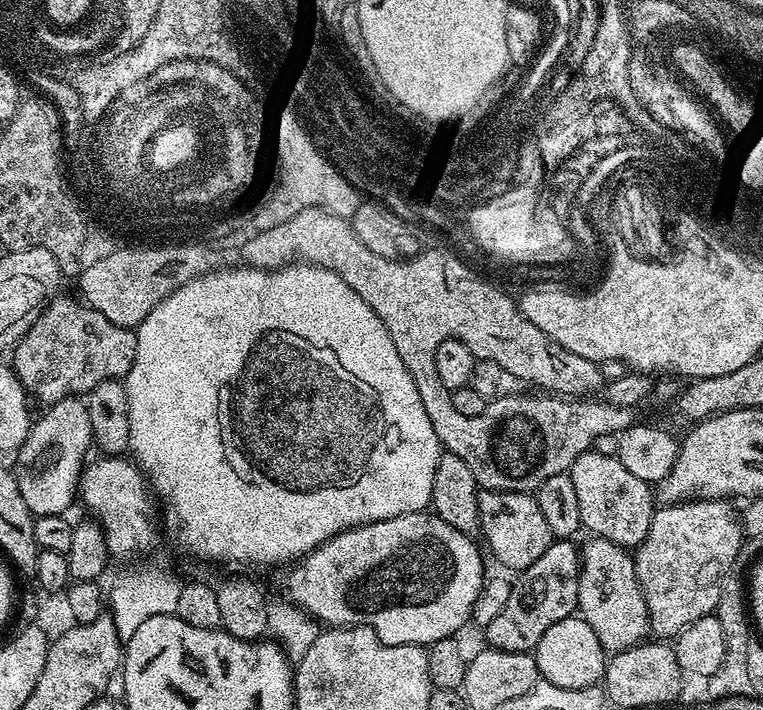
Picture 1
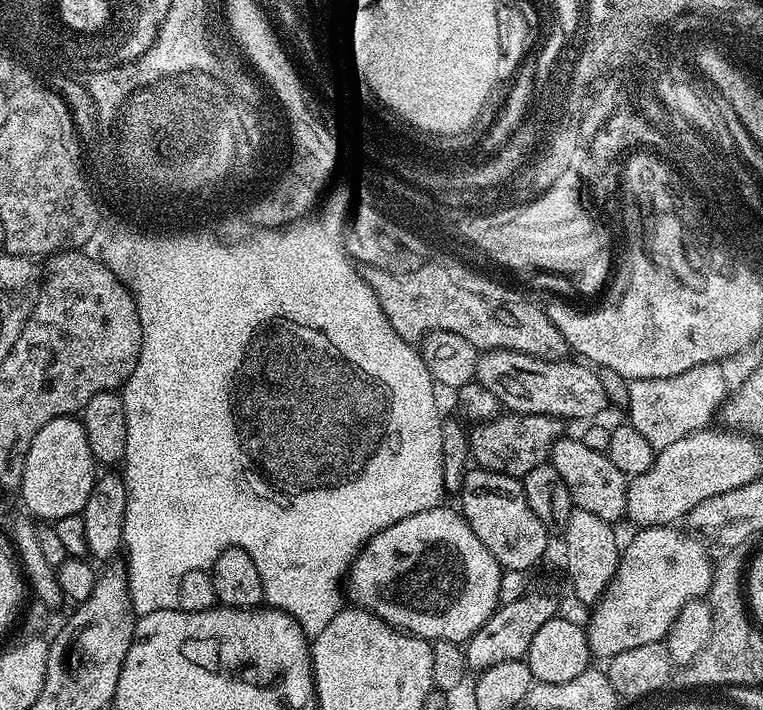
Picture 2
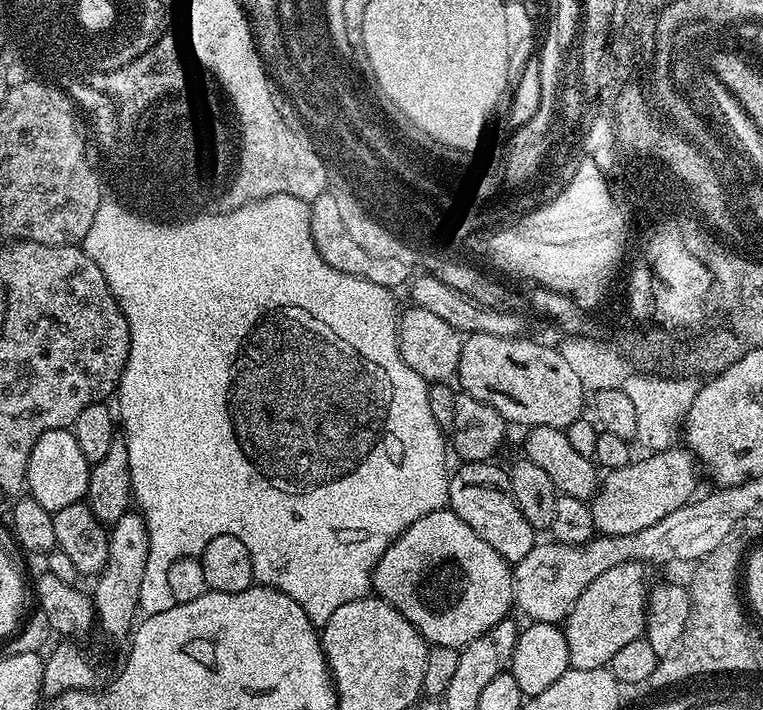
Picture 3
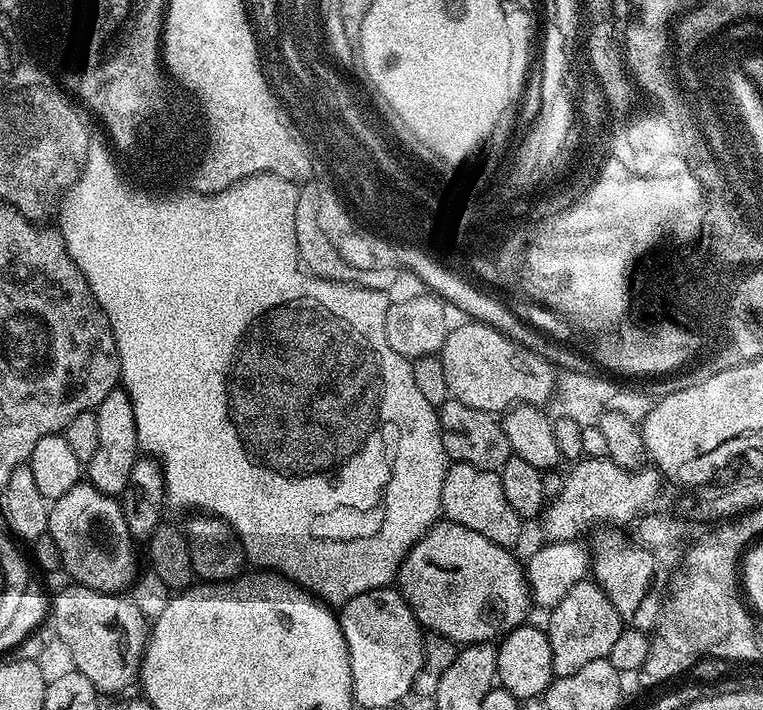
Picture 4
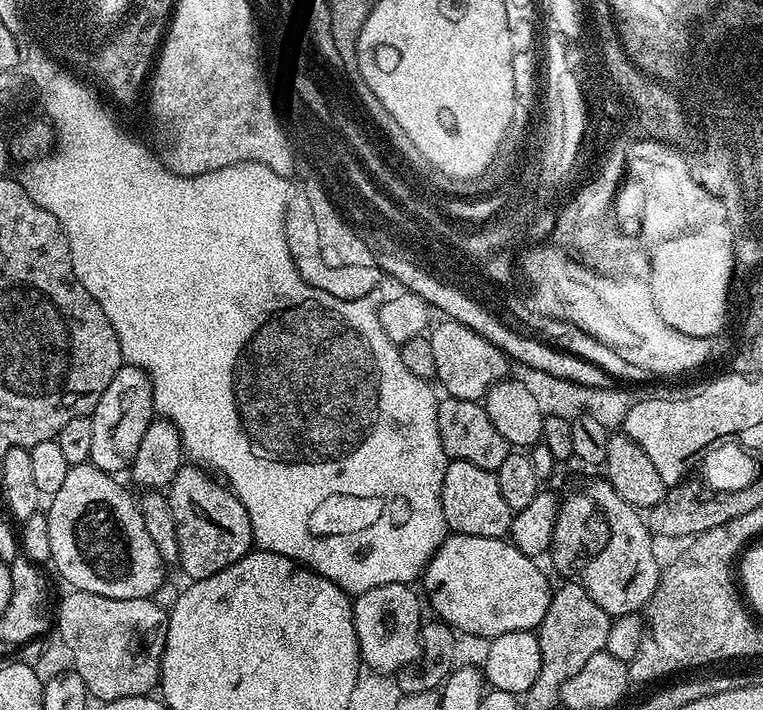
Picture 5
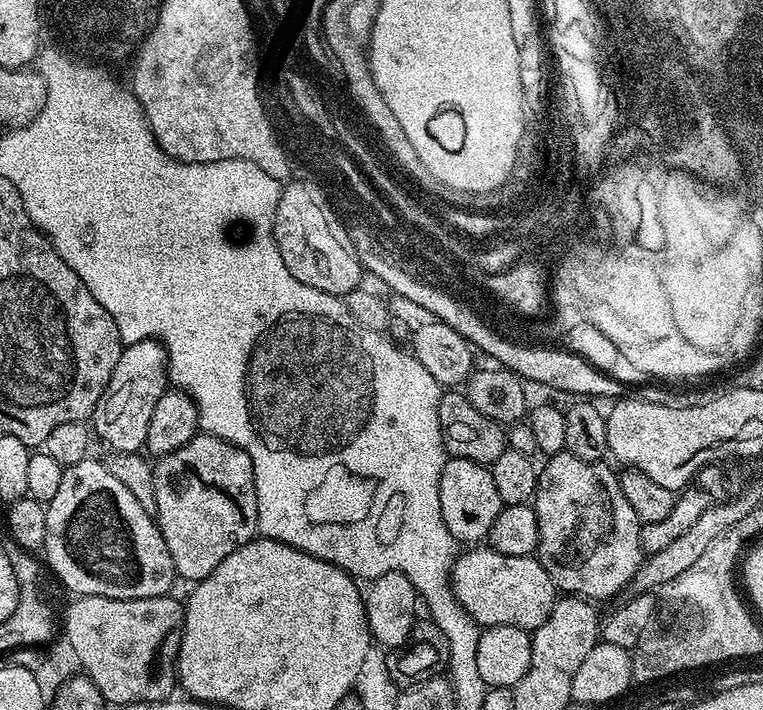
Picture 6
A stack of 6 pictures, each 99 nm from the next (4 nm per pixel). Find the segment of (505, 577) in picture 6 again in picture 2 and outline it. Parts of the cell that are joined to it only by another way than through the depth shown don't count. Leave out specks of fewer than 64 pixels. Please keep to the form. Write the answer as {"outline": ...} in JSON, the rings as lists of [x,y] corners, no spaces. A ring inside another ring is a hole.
{"outline":[[[437,506],[422,510],[368,539],[346,576],[355,607],[373,612],[379,620],[429,642],[454,640],[467,642],[491,618],[500,604],[499,562],[478,542],[474,530],[455,507]]]}

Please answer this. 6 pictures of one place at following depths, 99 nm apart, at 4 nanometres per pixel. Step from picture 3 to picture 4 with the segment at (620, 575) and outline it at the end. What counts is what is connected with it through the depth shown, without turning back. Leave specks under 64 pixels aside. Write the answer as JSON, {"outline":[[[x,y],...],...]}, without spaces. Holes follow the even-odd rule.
{"outline":[[[592,578],[579,580],[577,584],[570,586],[568,593],[551,608],[547,616],[546,631],[552,651],[552,670],[556,676],[569,676],[582,670],[582,666],[586,666],[591,660],[602,660],[608,657],[610,650],[614,650],[614,642],[618,640],[622,631],[619,612],[615,610],[610,598]]]}

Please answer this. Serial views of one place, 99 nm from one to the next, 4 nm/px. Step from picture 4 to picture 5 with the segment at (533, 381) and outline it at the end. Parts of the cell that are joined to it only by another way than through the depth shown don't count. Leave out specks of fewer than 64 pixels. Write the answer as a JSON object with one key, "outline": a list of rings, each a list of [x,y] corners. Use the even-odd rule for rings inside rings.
{"outline":[[[446,318],[439,322],[428,334],[433,347],[435,379],[441,384],[439,387],[442,390],[444,388],[447,395],[463,400],[483,399],[494,383],[507,377],[510,367],[508,357],[492,343],[456,320]]]}

